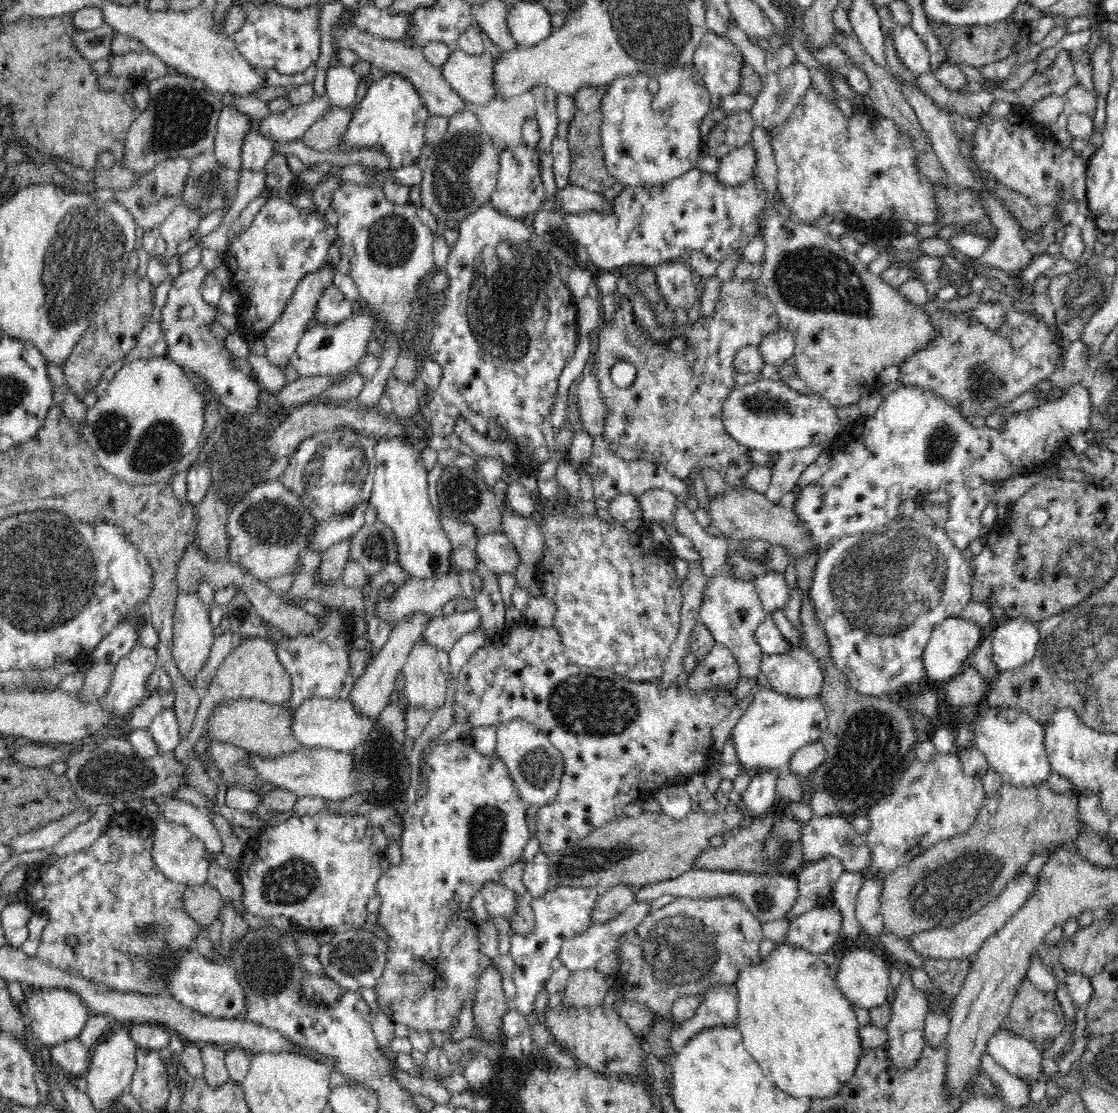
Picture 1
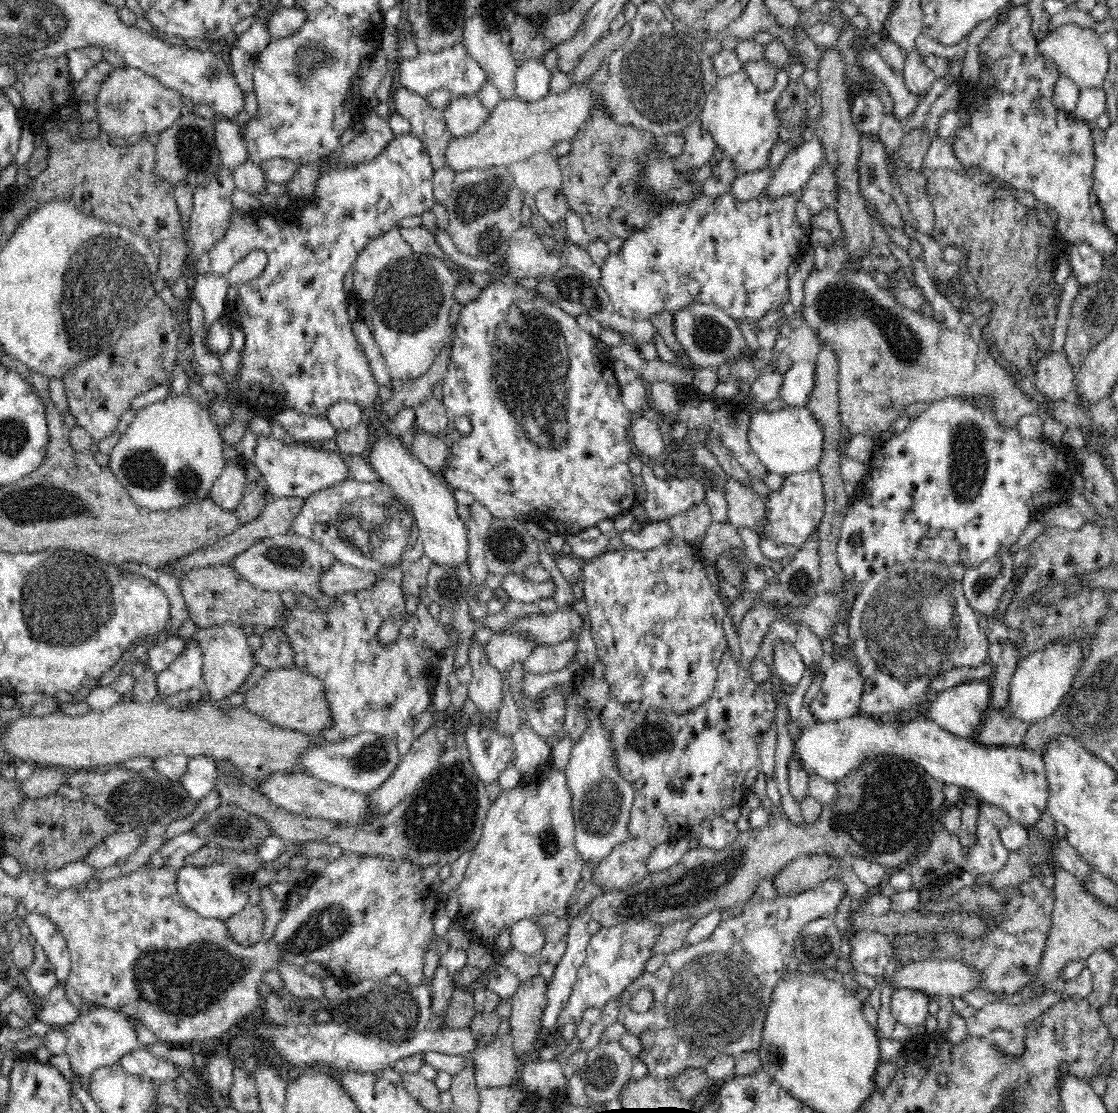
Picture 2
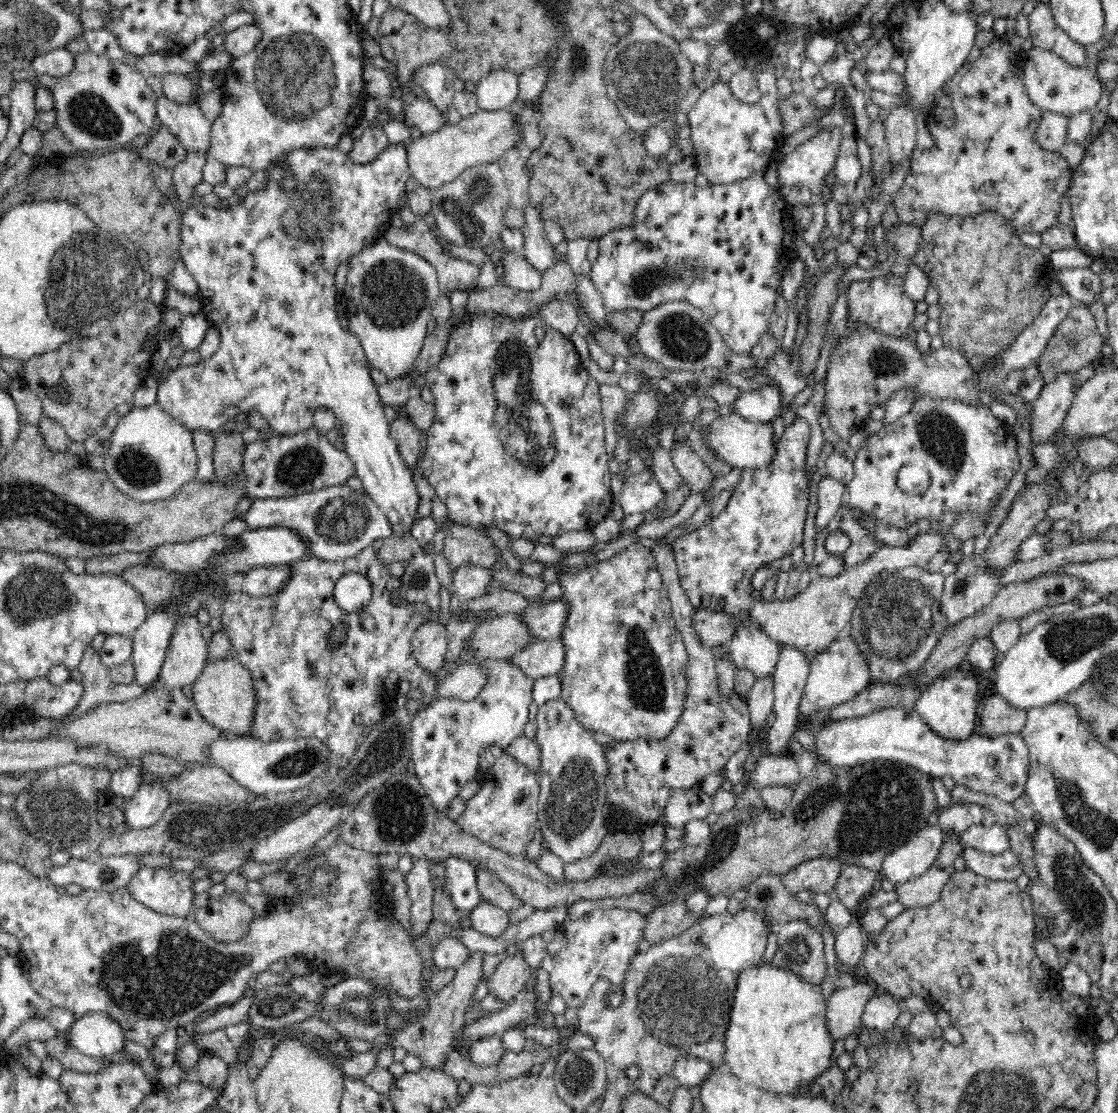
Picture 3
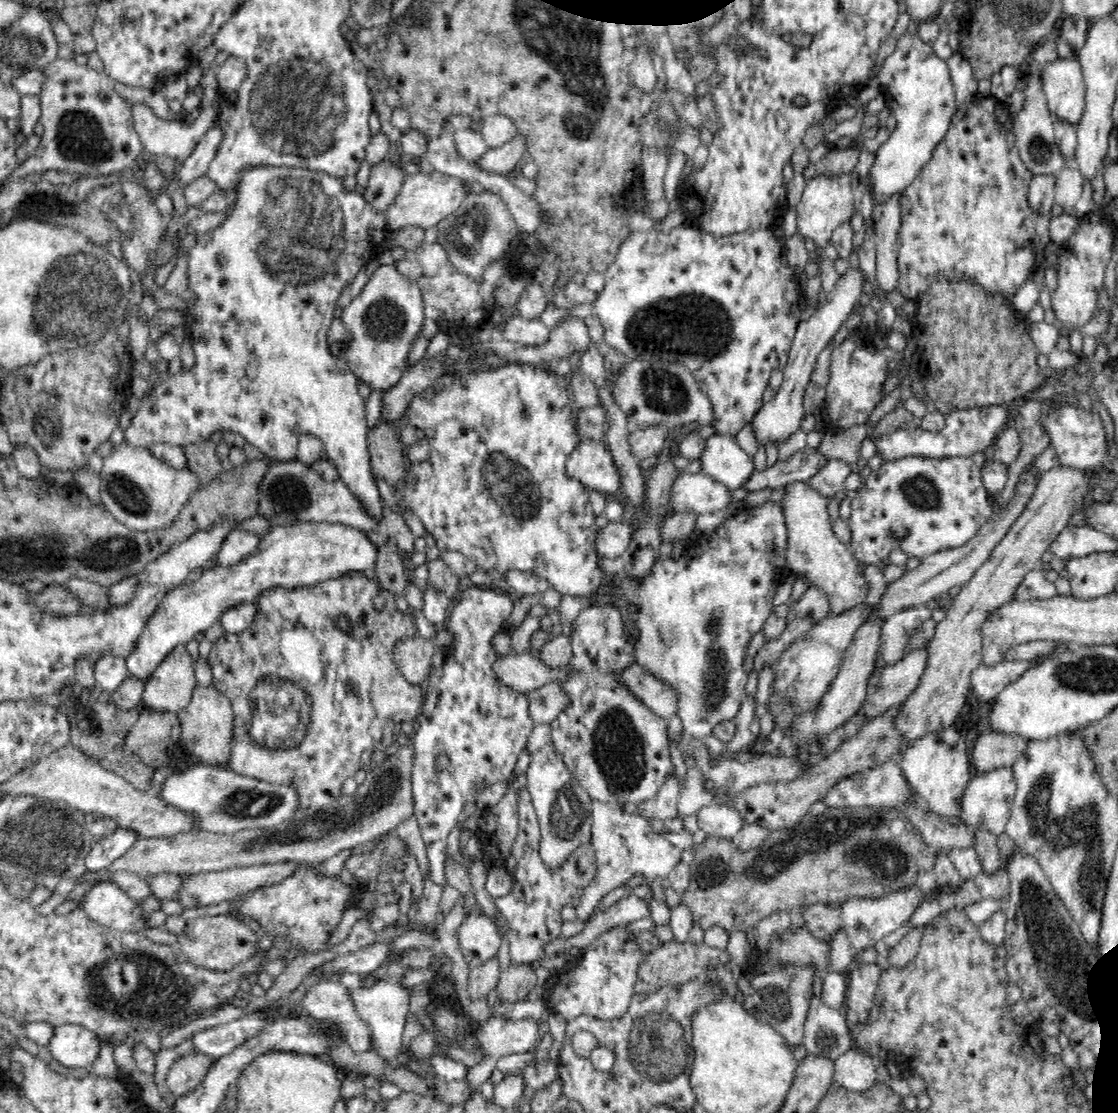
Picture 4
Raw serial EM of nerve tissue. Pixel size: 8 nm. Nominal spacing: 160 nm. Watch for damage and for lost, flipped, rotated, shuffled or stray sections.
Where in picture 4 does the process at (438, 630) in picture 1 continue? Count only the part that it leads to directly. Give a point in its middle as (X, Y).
(545, 704)

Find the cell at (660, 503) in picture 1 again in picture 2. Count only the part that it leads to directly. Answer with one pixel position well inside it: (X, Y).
(692, 526)

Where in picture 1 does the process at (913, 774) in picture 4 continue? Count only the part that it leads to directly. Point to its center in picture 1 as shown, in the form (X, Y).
(953, 641)

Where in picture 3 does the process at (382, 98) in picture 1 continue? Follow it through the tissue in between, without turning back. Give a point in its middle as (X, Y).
(266, 271)

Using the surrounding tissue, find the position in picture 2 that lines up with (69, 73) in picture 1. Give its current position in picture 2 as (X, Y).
(84, 109)

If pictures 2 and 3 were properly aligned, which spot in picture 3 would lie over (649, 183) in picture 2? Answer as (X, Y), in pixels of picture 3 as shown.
(633, 182)

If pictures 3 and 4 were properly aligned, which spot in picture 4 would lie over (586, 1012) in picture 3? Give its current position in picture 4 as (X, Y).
(574, 1051)

